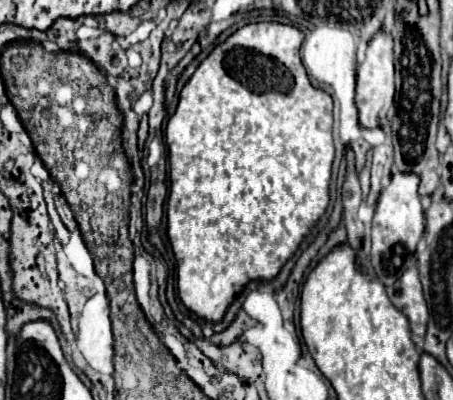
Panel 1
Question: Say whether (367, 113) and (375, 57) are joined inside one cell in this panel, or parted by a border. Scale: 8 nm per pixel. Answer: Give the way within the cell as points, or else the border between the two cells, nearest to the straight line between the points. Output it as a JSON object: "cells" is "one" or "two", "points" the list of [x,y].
{"cells":"one","points":[[369,104]]}

